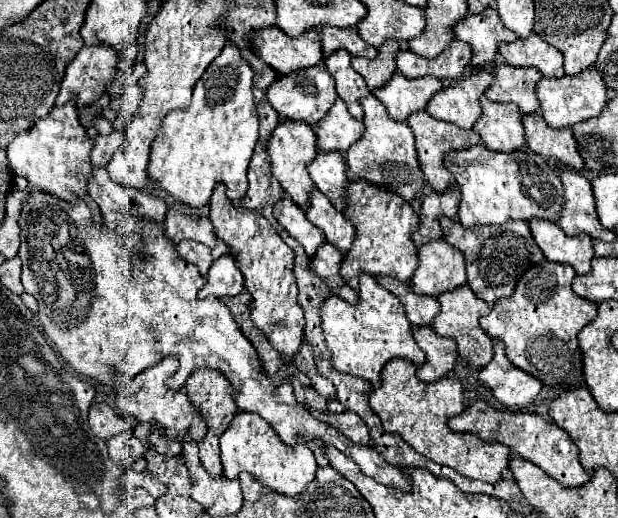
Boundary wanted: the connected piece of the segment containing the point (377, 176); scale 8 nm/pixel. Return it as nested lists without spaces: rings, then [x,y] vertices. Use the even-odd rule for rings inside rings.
[[[373,95],[359,99],[359,103],[365,111],[365,117],[363,117],[365,133],[345,153],[351,175],[363,177],[363,179],[373,181],[389,191],[395,191],[397,195],[401,195],[403,199],[407,199],[411,203],[417,197],[417,193],[425,187],[425,179],[423,179],[419,163],[417,163],[415,139],[413,139],[409,125],[405,121],[391,119],[387,109],[383,107],[383,103]]]

